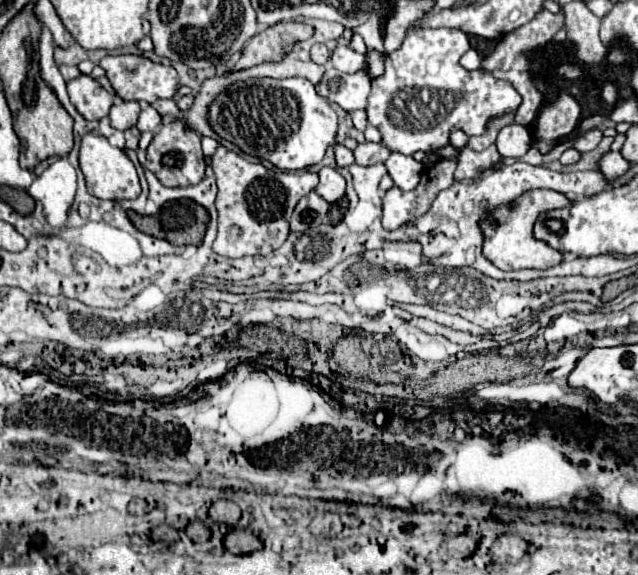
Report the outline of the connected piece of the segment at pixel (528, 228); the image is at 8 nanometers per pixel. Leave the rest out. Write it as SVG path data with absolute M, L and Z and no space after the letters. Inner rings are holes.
M532 190L518 200L518 206L502 206L502 210L494 210L486 222L482 222L484 232L484 256L500 270L522 270L522 268L552 268L564 260L564 254L554 250L550 244L534 238L534 222L542 212L572 206L564 194L554 190Z

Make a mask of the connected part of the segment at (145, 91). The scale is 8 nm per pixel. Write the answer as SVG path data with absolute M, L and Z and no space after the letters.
M106 56L100 60L100 66L106 70L106 76L116 90L116 94L124 100L144 100L148 104L160 100L160 98L172 98L176 92L178 74L172 66L154 64L142 56Z

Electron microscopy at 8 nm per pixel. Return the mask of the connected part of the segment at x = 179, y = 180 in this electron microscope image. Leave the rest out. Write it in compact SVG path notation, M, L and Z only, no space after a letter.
M172 120L154 134L148 146L148 160L146 168L164 184L164 186L196 186L204 178L204 156L200 148L200 134L194 132L184 120Z

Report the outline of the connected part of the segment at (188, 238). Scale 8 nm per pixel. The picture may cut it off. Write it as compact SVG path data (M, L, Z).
M192 200L168 202L154 216L140 216L130 210L128 218L140 232L164 238L174 246L200 246L210 220L208 210Z

